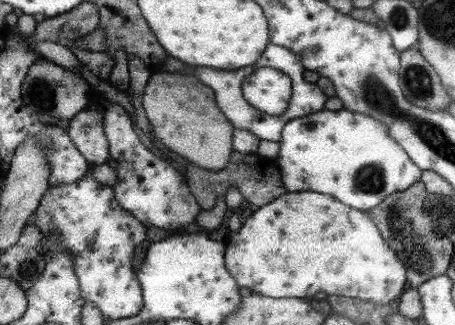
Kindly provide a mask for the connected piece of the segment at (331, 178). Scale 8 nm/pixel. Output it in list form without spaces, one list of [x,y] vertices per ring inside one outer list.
[[[344,108],[334,111],[324,109],[310,115],[305,115],[304,117],[294,119],[289,123],[286,123],[280,139],[280,152],[276,159],[278,167],[282,169],[281,177],[287,193],[302,191],[321,192],[323,195],[332,195],[334,199],[341,200],[342,203],[349,204],[350,207],[357,208],[364,212],[381,205],[384,203],[384,199],[389,197],[391,194],[397,194],[398,192],[409,190],[410,187],[414,186],[414,183],[420,181],[422,174],[424,173],[423,171],[420,171],[420,167],[418,167],[416,163],[410,160],[408,153],[401,147],[400,143],[393,139],[392,135],[390,135],[389,129],[385,127],[385,124],[374,120],[372,116],[362,115],[362,113],[358,115],[358,113],[348,111]]]

